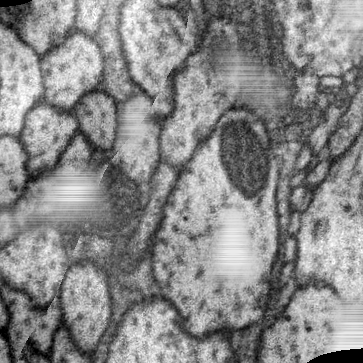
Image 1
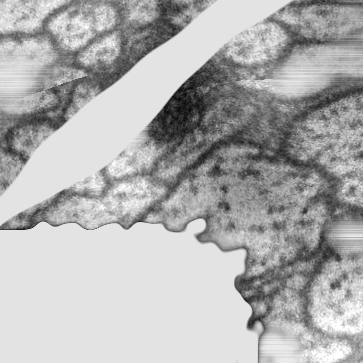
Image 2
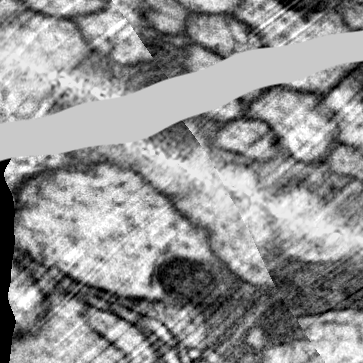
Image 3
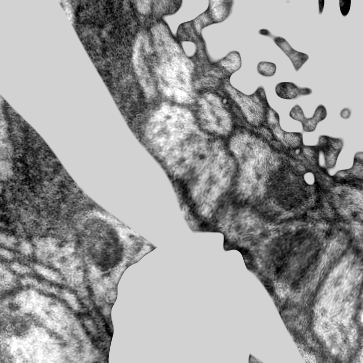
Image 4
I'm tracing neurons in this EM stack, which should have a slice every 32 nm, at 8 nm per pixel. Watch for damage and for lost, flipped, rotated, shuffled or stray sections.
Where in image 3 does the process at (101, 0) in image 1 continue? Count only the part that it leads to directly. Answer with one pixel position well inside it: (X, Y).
(343, 161)

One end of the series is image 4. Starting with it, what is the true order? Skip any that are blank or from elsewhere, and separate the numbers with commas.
4, 3, 2, 1

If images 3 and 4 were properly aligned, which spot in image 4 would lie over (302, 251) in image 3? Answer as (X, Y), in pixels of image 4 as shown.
(142, 72)

